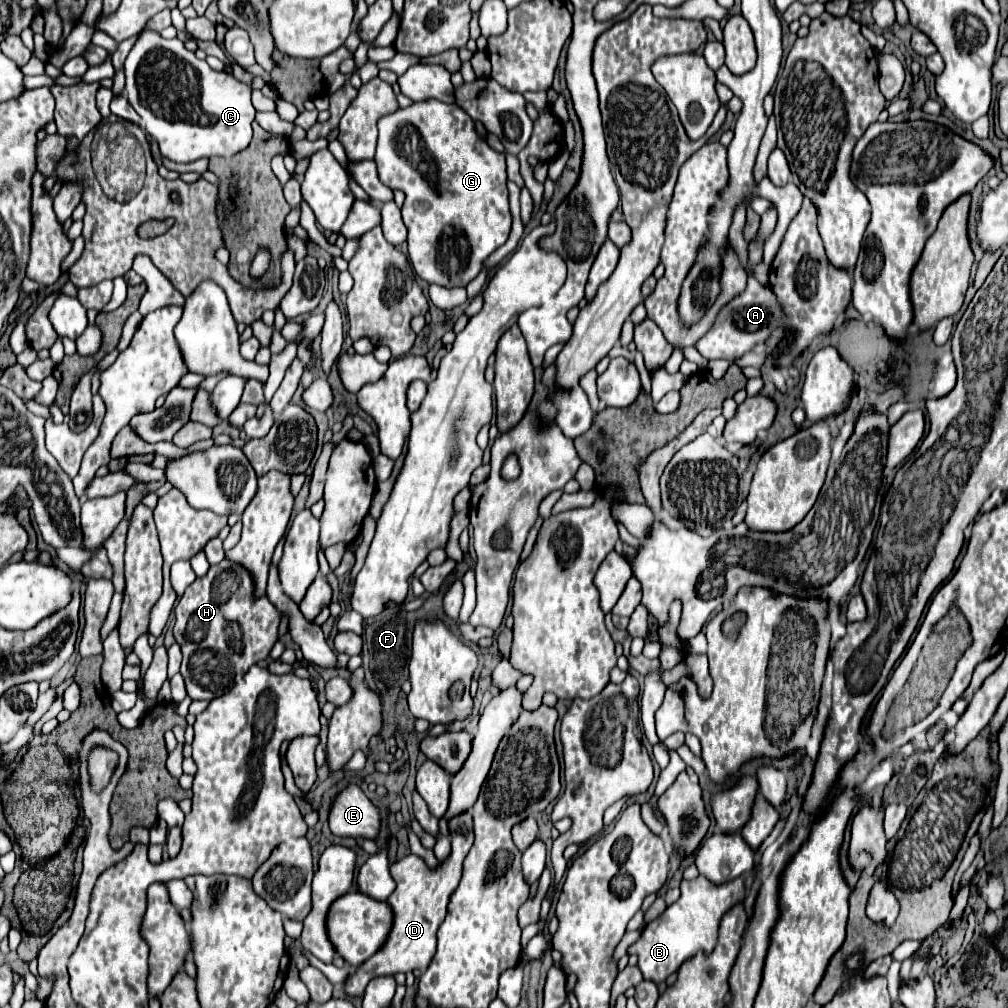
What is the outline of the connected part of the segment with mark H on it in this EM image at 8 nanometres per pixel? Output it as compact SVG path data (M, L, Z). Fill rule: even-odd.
M223 558L219 564L213 564L203 578L197 578L181 596L175 606L175 640L181 646L183 662L181 662L181 676L187 686L187 696L193 700L213 700L223 696L233 688L233 682L241 678L253 664L263 662L269 658L273 644L279 640L279 624L281 612L267 596L255 594L255 580L253 574L233 562Z

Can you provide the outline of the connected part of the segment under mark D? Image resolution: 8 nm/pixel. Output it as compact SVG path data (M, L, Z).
M471 810L457 814L449 818L449 838L451 838L451 854L443 862L437 864L437 868L429 868L421 856L409 854L403 860L397 860L391 866L391 874L397 882L395 892L387 898L387 902L393 908L393 932L389 934L389 940L385 942L385 948L377 952L377 956L371 956L365 964L359 966L359 970L347 980L345 990L349 996L361 996L367 982L375 976L393 976L397 972L409 972L409 970L425 970L435 954L435 934L441 922L447 914L447 904L451 894L455 892L461 868L467 852L473 846L473 816Z

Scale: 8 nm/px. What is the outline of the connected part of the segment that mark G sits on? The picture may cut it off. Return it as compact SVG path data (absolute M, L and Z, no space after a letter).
M439 100L415 102L379 120L375 164L379 178L393 190L405 192L403 222L409 230L409 260L421 280L443 288L465 288L483 268L483 262L507 242L511 212L507 200L505 154L493 150L475 132L475 124L457 104Z

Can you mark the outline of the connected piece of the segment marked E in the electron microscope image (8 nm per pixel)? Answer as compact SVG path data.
M353 784L335 798L329 812L329 826L337 836L377 840L381 830L381 812L363 794L363 790Z

